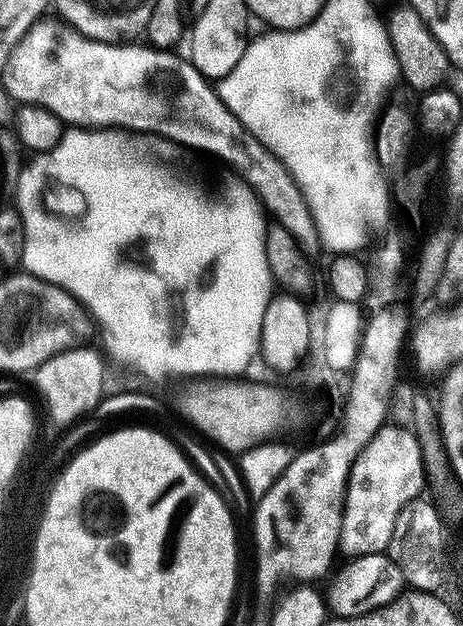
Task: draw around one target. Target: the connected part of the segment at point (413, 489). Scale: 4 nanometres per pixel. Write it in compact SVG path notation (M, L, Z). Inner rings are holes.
M384 425L362 449L349 469L341 513L339 550L345 556L387 552L394 521L412 499L421 498L426 487L424 462L415 434L404 427Z

